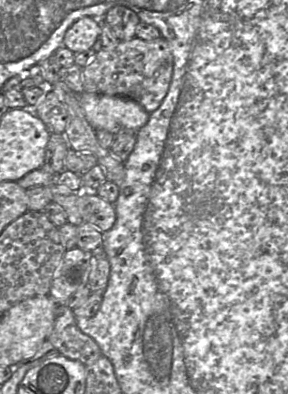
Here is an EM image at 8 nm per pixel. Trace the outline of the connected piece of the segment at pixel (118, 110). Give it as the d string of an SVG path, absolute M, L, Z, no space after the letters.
M84 91L79 95L79 101L94 130L106 130L112 134L121 130L138 131L149 119L150 113L129 98Z

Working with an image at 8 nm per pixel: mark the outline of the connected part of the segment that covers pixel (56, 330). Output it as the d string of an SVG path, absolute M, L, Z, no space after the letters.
M58 305L52 332L48 340L59 354L90 365L103 355L98 344L84 334L76 324L73 310L66 305Z

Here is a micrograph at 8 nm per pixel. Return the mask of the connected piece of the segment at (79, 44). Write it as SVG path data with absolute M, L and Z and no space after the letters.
M88 16L75 21L64 35L64 46L73 53L91 49L101 35L101 21Z

